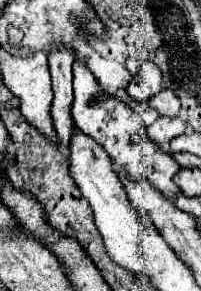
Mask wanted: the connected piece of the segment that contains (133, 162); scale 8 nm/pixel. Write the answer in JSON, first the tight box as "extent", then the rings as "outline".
{"extent":[73,60,181,202],"outline":[[[81,60],[73,64],[73,90],[75,90],[73,100],[75,128],[79,132],[93,136],[93,140],[97,140],[97,144],[101,144],[105,152],[109,152],[109,158],[119,172],[125,172],[125,176],[131,176],[131,180],[147,178],[169,202],[175,202],[177,196],[181,194],[181,190],[173,182],[173,176],[179,172],[179,164],[169,154],[161,152],[161,148],[155,142],[149,140],[141,118],[117,98],[105,94]]]}

